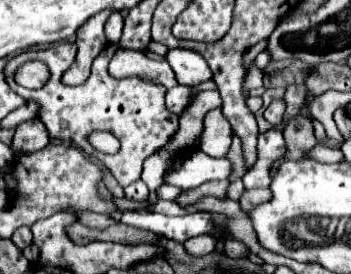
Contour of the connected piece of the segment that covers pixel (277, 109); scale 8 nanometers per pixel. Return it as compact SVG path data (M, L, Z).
M274 100L274 102L266 108L266 112L264 112L266 122L268 122L270 126L278 126L278 124L282 122L282 118L284 118L284 110L286 110L286 102L284 102L284 100Z

